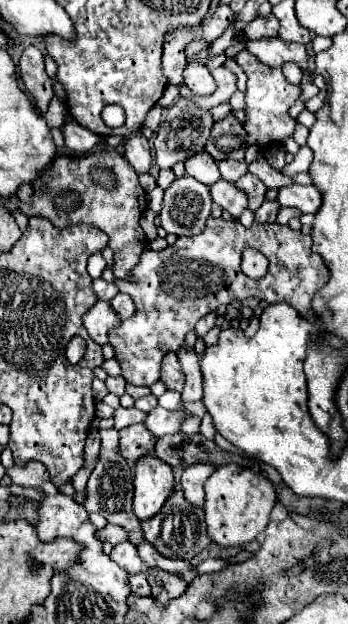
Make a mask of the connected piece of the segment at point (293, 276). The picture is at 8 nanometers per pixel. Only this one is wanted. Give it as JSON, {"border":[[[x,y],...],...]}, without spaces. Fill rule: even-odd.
{"border":[[[211,218],[199,236],[181,236],[161,252],[145,248],[137,264],[135,290],[125,290],[135,300],[137,312],[109,332],[109,344],[115,348],[123,378],[135,386],[151,386],[159,380],[163,354],[167,350],[177,352],[197,320],[217,310],[217,306],[257,296],[269,304],[285,302],[303,318],[311,318],[311,298],[325,282],[327,268],[323,260],[311,252],[311,236],[279,224],[253,222],[251,228],[243,228],[237,220],[225,222],[223,218]],[[243,248],[257,248],[267,256],[269,272],[263,278],[251,280],[241,272],[239,262]]]}

